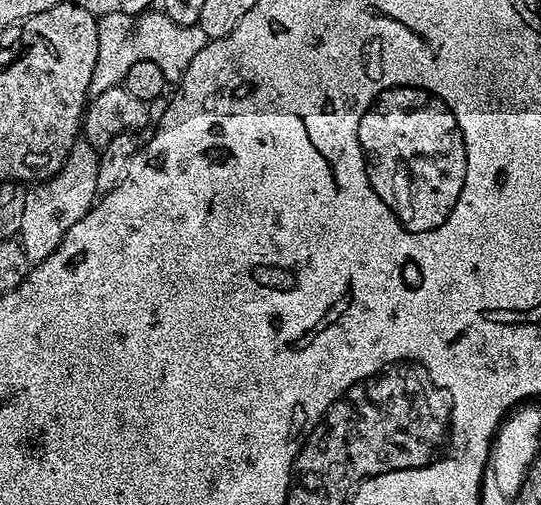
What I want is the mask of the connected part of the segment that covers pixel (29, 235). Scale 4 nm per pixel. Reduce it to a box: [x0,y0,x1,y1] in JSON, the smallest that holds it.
[17,138,99,265]

